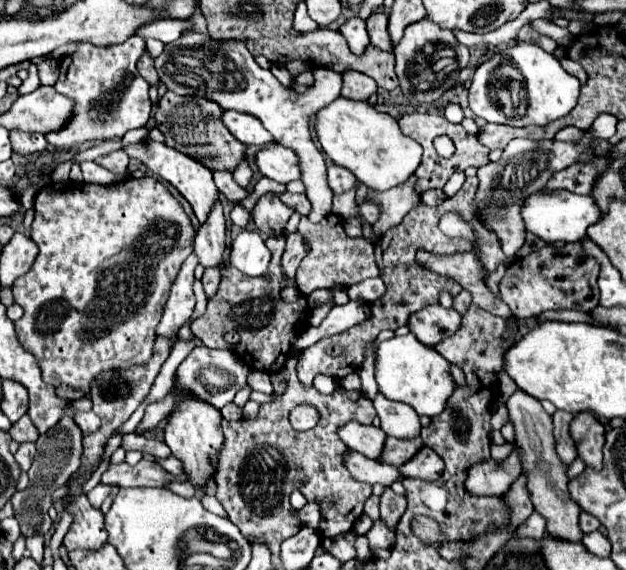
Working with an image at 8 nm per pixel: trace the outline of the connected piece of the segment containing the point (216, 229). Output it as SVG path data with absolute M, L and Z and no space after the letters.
M216 202L214 210L208 216L208 222L204 226L198 226L198 234L194 242L194 254L198 256L198 262L204 268L214 268L224 264L224 258L222 258L222 250L226 248L224 232L226 232L226 226L222 216L222 204Z

